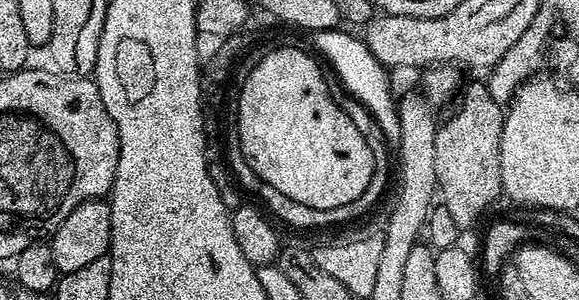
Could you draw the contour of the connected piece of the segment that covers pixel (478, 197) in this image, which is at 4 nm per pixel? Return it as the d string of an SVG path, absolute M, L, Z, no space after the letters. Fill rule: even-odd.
M482 81L464 85L460 93L457 108L451 116L435 131L434 138L434 176L441 206L452 215L453 222L460 230L467 230L473 222L502 195L500 182L500 140L504 124L504 107L496 102Z

